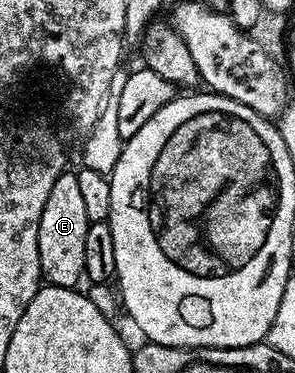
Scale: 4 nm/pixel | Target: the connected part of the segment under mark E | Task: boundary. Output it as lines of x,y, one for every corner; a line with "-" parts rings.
73,170
63,171
60,177
56,177
56,185
48,192
48,201
44,204
44,213
40,213
40,269
42,278
52,287
73,287
79,286
78,282
83,282
86,270
84,269
84,244
88,238
90,228
90,218
86,212
84,201
80,194
80,181

